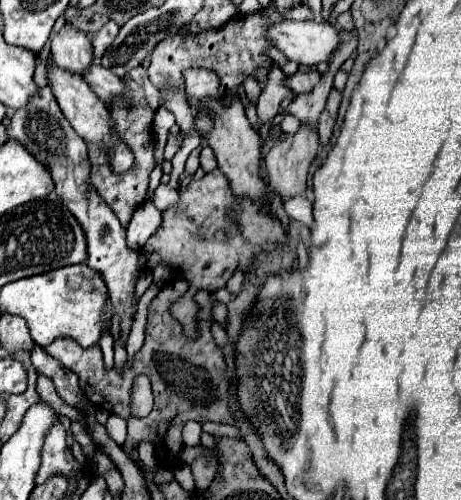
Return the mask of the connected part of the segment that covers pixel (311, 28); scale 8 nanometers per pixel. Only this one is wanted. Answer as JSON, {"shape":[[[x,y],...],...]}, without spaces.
{"shape":[[[285,19],[281,23],[271,23],[265,31],[265,39],[287,59],[305,67],[329,61],[331,53],[339,45],[337,29],[329,23],[315,21]]]}

